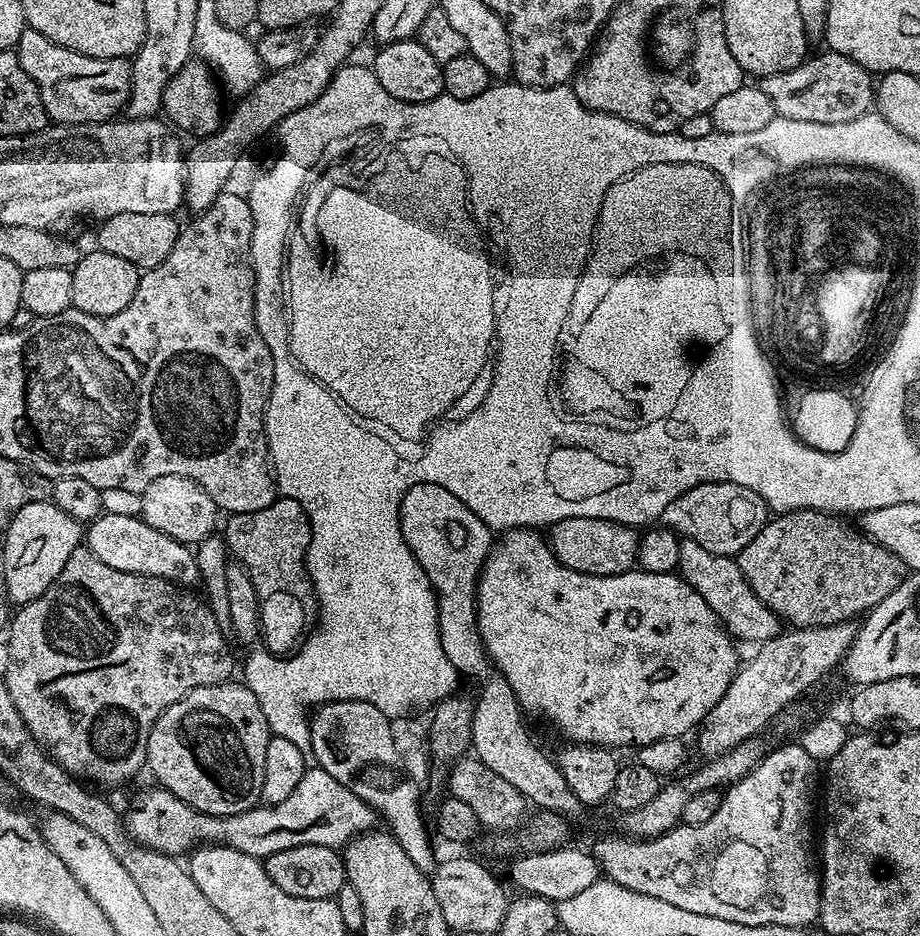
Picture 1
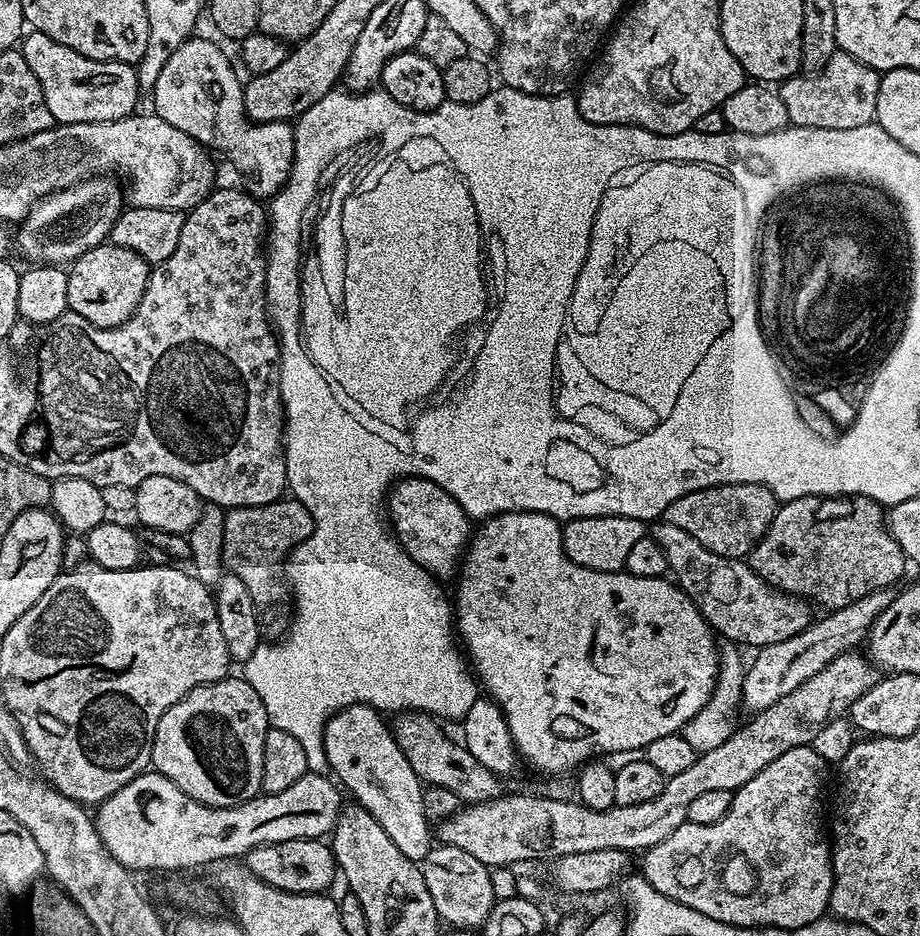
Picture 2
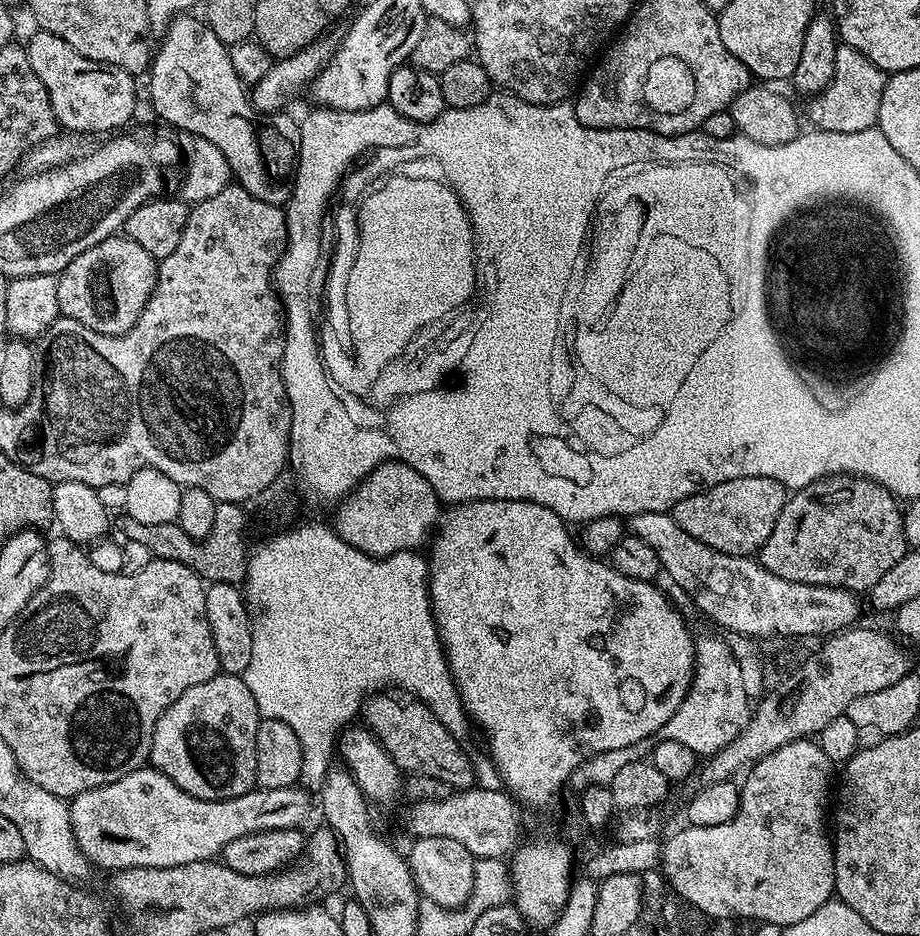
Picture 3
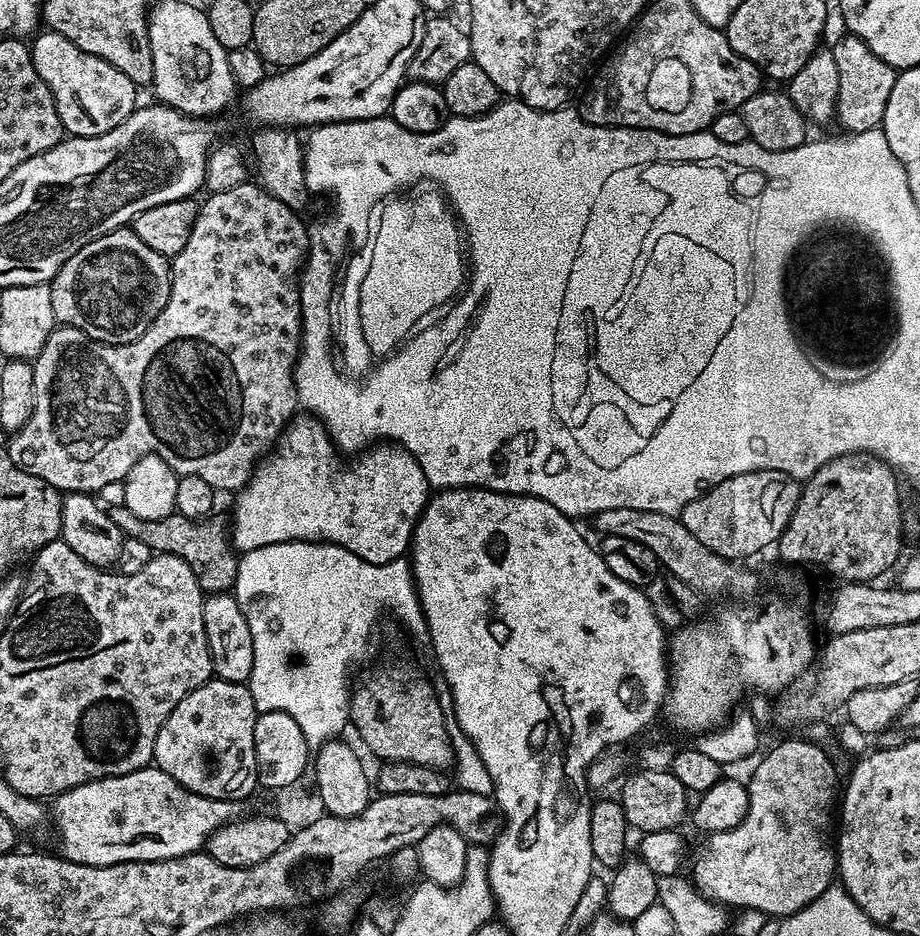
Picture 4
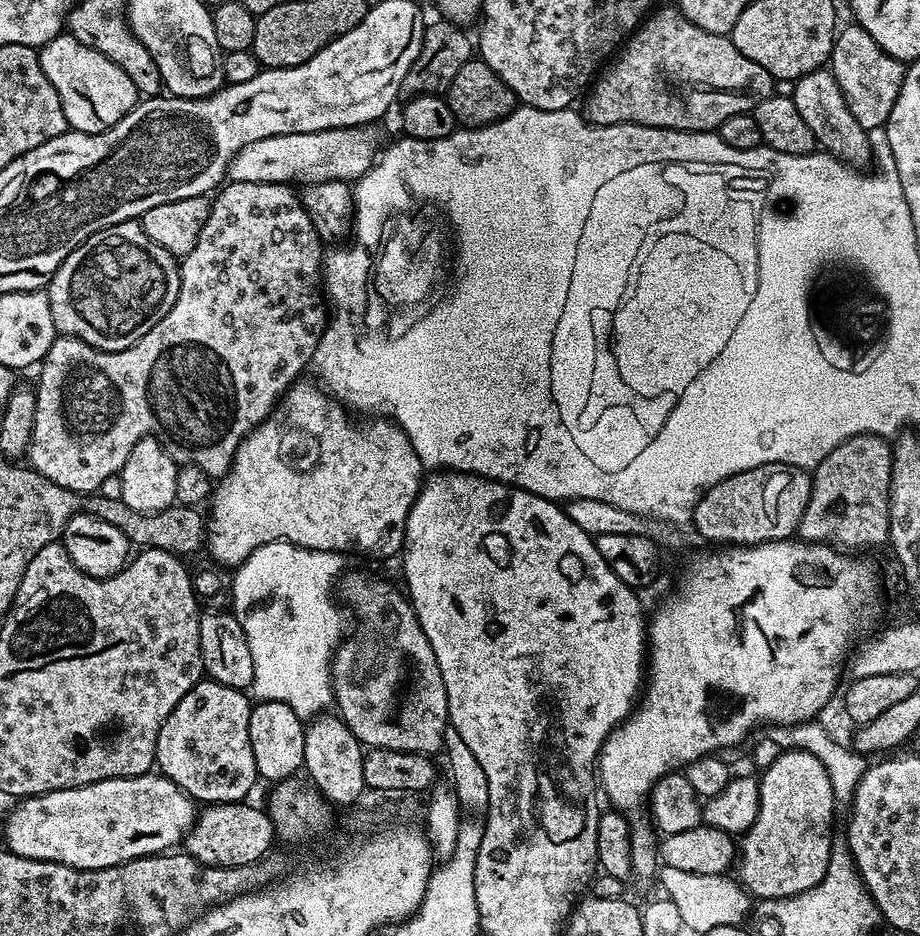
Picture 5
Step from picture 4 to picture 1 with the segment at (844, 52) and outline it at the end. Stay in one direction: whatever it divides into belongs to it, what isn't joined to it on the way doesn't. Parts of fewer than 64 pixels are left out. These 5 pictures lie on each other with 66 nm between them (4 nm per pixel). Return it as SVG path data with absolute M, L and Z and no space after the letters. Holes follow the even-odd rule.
M824 50L821 56L809 55L794 70L786 70L782 74L763 77L758 86L774 102L774 110L777 116L790 118L794 122L854 122L854 118L862 118L869 115L874 104L874 76L867 72L858 62L846 58L842 54L831 50Z

